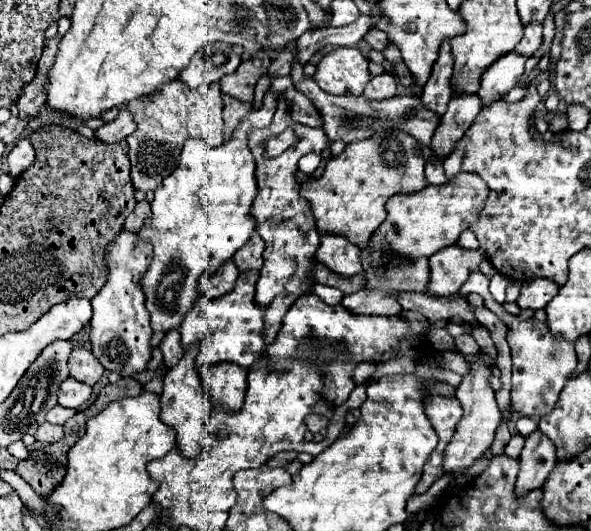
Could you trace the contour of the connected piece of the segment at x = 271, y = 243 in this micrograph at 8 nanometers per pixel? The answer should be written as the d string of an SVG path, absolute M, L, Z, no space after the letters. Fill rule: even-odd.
M280 99L270 127L262 129L260 133L248 135L248 143L250 143L252 155L256 159L256 183L258 183L258 193L252 203L252 219L256 219L256 231L266 243L264 267L260 271L260 279L256 285L256 303L260 303L260 307L266 309L264 339L270 345L270 343L274 343L274 339L282 327L288 307L292 307L292 303L300 295L310 293L312 285L316 283L314 281L314 261L316 261L314 257L316 257L316 249L320 245L320 235L316 231L316 223L314 223L310 205L304 199L300 199L300 193L298 193L300 185L296 181L296 173L298 173L296 163L306 153L322 153L322 149L328 145L328 137L322 129L312 129L306 125L294 123L288 109L286 109L284 99ZM286 127L292 127L294 133L300 137L300 141L274 159L264 157L264 151L262 151L264 143L262 141L272 135L278 135Z

